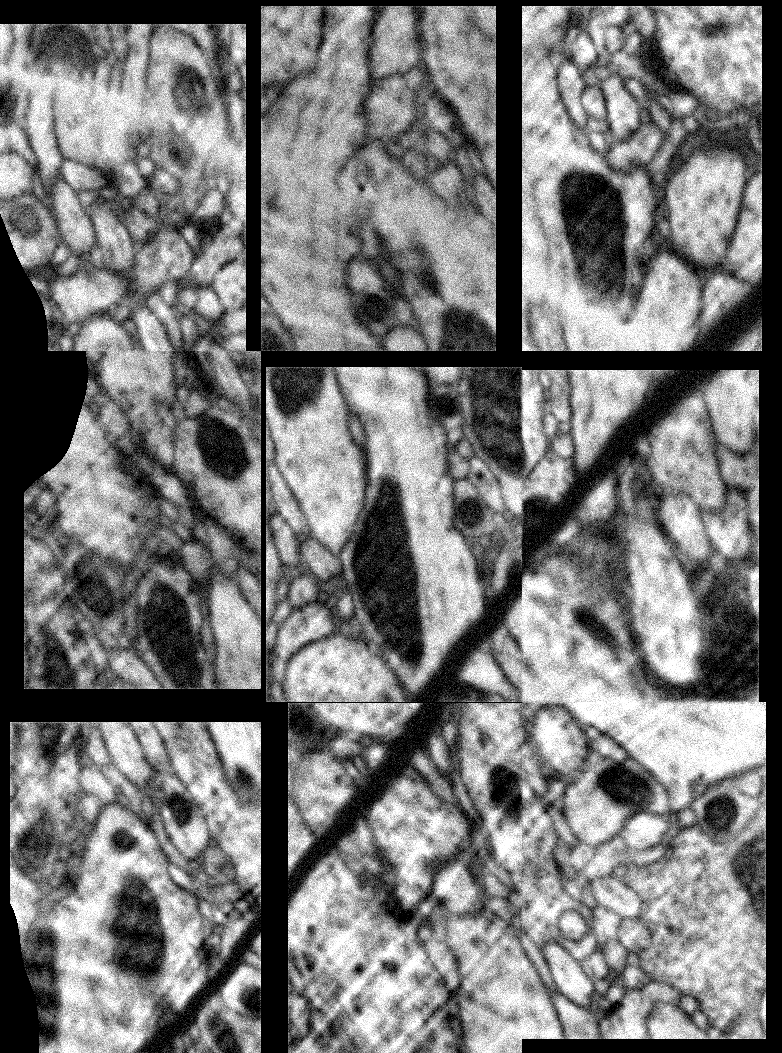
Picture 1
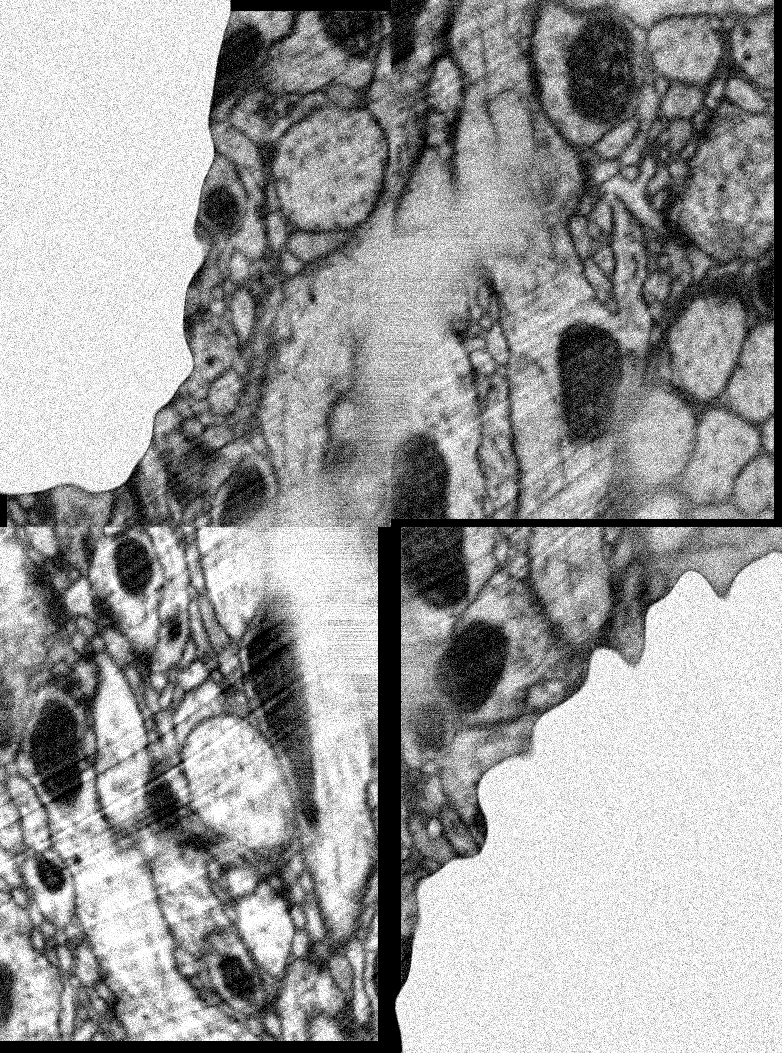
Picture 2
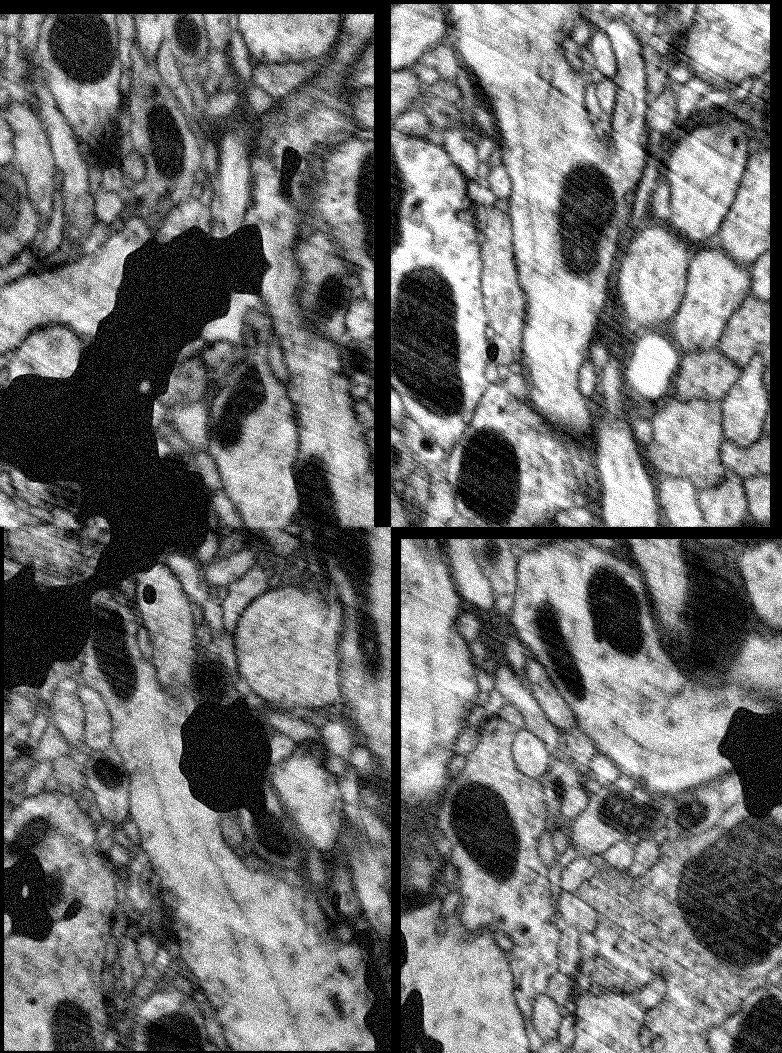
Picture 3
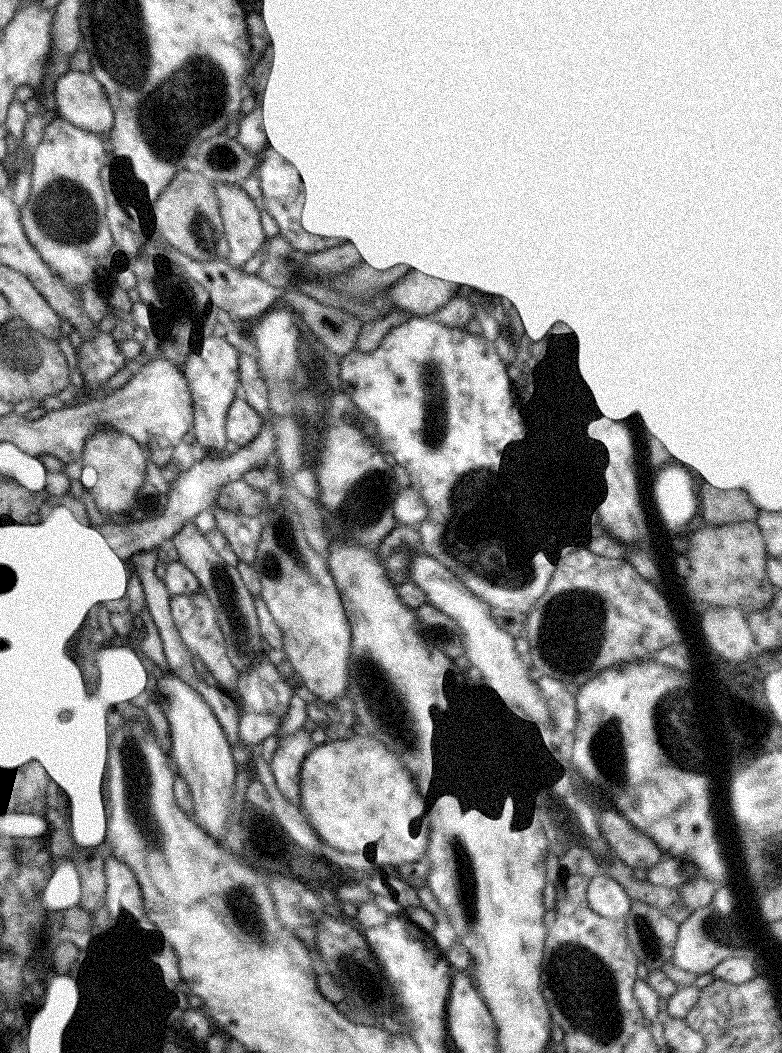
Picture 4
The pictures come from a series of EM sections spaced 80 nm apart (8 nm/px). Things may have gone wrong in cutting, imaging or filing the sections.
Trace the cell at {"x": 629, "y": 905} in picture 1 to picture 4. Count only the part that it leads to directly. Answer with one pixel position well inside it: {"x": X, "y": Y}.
{"x": 687, "y": 1043}

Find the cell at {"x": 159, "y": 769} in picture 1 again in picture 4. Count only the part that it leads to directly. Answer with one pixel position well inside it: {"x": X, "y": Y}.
{"x": 124, "y": 897}

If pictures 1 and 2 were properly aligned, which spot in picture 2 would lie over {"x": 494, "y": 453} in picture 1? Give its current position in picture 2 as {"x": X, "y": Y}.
{"x": 407, "y": 577}

